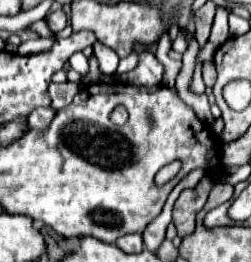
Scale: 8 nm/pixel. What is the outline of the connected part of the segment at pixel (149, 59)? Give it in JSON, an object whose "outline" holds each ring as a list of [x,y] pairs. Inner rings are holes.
{"outline":[[[149,50],[139,54],[139,66],[123,76],[119,76],[121,82],[127,84],[135,84],[135,86],[157,86],[163,80],[163,64],[155,58],[155,54],[151,54]]]}

